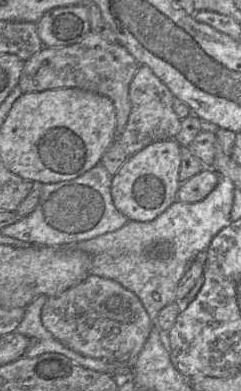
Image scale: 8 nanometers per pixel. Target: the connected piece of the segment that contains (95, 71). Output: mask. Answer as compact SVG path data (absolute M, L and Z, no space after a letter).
M90 31L78 43L65 47L43 47L39 52L35 53L25 61L18 86L23 94L59 88L80 88L107 96L113 101L116 110L117 138L118 135L123 133L131 112L129 86L138 67L139 63L136 59L119 42L110 42L99 34Z

